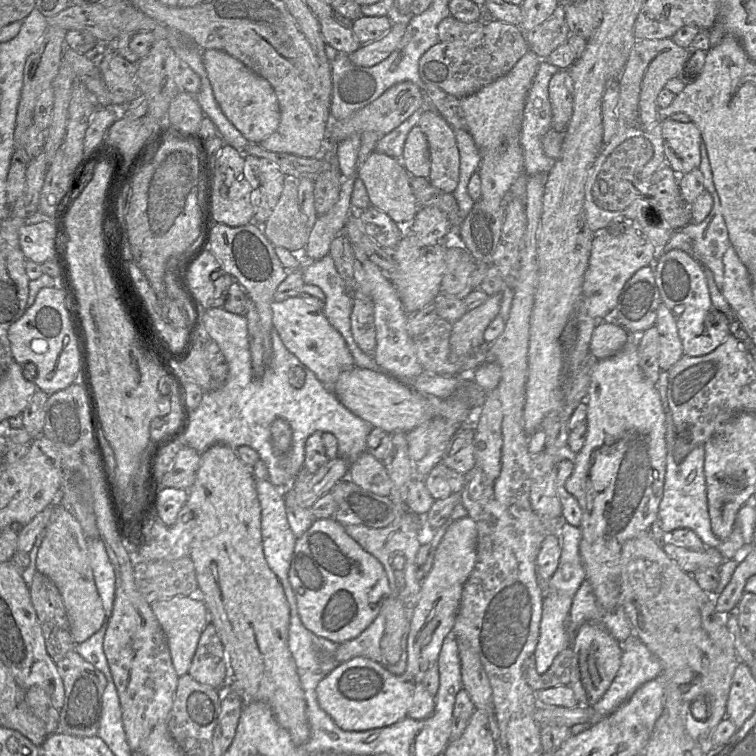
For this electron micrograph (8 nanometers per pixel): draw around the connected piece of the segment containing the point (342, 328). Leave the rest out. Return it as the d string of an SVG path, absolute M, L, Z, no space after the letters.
M326 255L325 257L316 260L305 262L301 267L303 281L305 284L310 284L319 287L325 295L325 305L323 313L329 323L342 335L349 351L351 352L354 364L360 368L379 371L380 368L374 357L366 355L356 344L351 332L351 312L353 306L353 295L349 292L347 285L341 278L334 265L332 257Z

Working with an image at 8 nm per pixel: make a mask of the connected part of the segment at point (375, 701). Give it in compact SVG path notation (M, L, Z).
M467 515L454 521L438 545L433 567L421 581L419 599L407 639L407 666L401 675L390 673L380 663L355 657L339 663L317 685L319 706L344 731L367 731L390 726L407 717L415 687L426 671L437 664L444 639L453 631L464 585L474 569L477 554L477 527Z

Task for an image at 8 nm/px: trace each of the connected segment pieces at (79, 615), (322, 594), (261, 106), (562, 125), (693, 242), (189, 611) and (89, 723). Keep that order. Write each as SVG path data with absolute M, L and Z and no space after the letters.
M57 500L53 503L45 537L37 553L36 571L47 576L58 588L76 645L86 641L101 628L105 612L89 563L87 539L76 518Z
M315 519L311 527L296 539L290 565L289 582L296 597L303 625L319 637L336 644L359 636L378 616L383 602L390 596L388 577L381 562L365 551L335 519Z
M202 50L202 60L219 107L250 143L259 144L276 131L281 118L280 108L275 91L265 78L220 50Z
M560 69L552 76L548 91L552 107L551 128L564 132L573 112L573 84L567 69Z
M703 140L701 142L701 161L699 169L703 174L704 187L713 198L713 207L708 216L701 223L690 223L684 228L674 231L670 240L664 246L663 252L666 253L673 249L679 249L692 256L703 266L704 269L709 269L712 272L714 282L721 292L724 280L723 256L730 246L730 240L722 215L720 198L713 182L713 174L710 167L706 145Z
M174 596L169 600L155 601L151 604L165 635L173 667L177 675L188 674L192 659L196 652L200 636L210 622L210 615L204 601L196 596Z
M74 650L67 652L56 665L65 690L64 704L60 709L56 732L77 737L97 736L102 696L107 685L105 675Z

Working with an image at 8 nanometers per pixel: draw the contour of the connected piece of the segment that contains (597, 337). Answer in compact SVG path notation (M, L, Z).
M612 320L599 321L593 330L590 353L602 360L617 354L626 344L629 332Z

